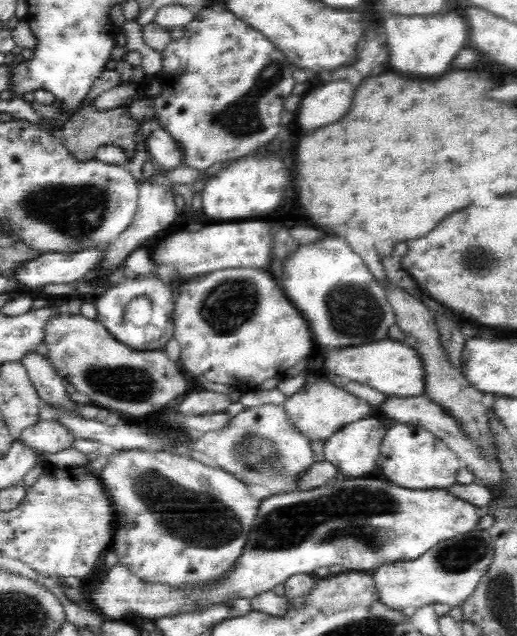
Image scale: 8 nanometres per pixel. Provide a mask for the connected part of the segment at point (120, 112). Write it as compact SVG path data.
M94 106L80 108L76 115L69 116L63 123L62 129L56 133L61 138L62 144L70 151L70 155L78 160L88 161L95 158L96 150L102 145L117 145L123 149L127 157L134 155L134 133L138 129L138 121L128 115L126 107L116 107L110 111L100 112Z

